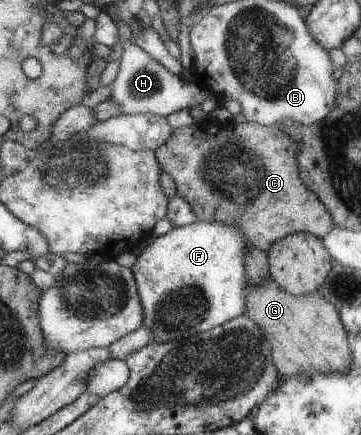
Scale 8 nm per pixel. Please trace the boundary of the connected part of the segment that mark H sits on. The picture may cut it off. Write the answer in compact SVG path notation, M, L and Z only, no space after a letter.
M113 19L120 32L122 42L122 59L118 74L112 82L110 100L120 106L120 115L153 114L167 117L179 110L188 110L200 106L207 98L219 100L214 92L204 90L194 82L187 82L178 75L172 74L160 62L156 62L142 48L132 42L131 28L122 20Z

